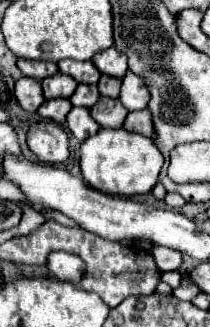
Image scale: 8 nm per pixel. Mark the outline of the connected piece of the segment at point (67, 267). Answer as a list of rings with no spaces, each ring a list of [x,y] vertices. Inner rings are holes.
[[[50,252],[48,270],[58,280],[78,284],[84,274],[84,262],[78,256],[68,254],[68,252]]]

